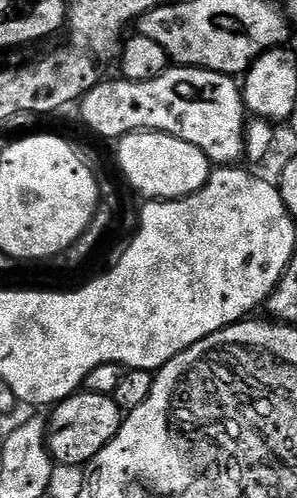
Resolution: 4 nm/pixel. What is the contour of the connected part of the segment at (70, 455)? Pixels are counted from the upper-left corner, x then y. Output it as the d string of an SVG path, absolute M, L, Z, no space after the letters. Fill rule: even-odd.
M78 391L66 401L58 401L47 417L49 456L58 466L84 467L121 430L123 411L110 395L95 395Z

